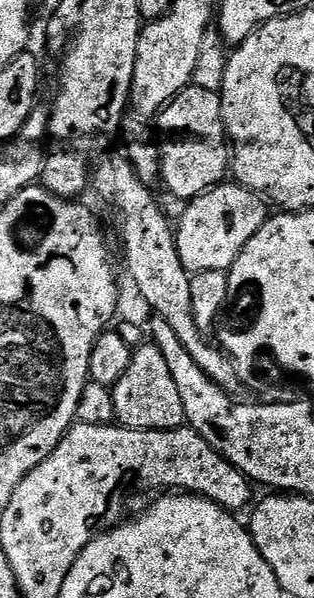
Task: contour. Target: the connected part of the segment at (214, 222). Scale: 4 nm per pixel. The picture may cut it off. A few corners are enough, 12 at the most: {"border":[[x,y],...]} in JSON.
{"border":[[231,180],[184,205],[187,271],[230,270],[268,203]]}

